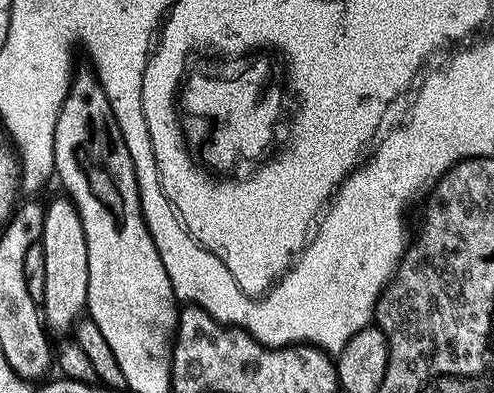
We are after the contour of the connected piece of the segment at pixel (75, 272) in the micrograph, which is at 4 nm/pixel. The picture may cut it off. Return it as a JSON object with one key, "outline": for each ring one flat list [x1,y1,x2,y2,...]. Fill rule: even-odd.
{"outline":[[59,196,44,207,44,237,42,245,46,256,46,286,42,299,42,317,49,331,68,330,75,327,78,319,85,313,88,304,88,252,86,248,86,232,82,230,82,220,76,211,72,199]]}

